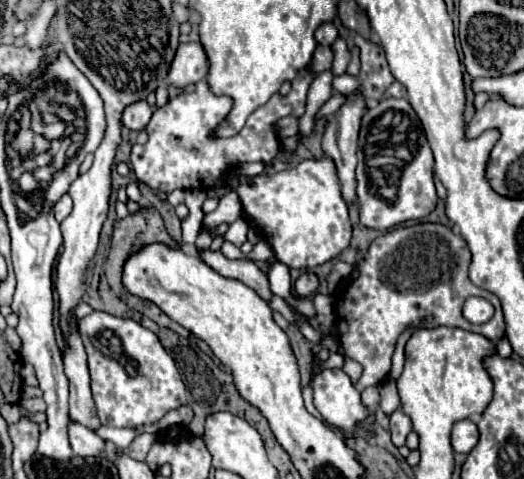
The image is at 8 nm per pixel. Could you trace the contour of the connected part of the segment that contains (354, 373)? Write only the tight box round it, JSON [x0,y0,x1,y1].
[337,345,363,383]

